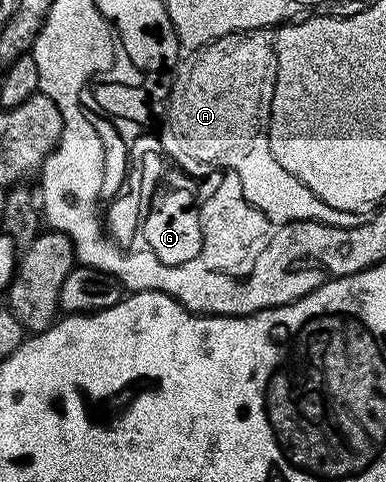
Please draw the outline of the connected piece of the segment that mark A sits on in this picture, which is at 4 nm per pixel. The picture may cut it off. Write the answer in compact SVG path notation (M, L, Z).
M264 30L237 31L205 44L197 50L190 50L178 62L173 73L171 89L171 109L169 120L174 125L172 142L177 142L176 150L186 160L198 158L207 161L210 169L222 167L237 178L239 194L252 200L267 217L285 220L294 218L325 219L325 222L343 223L346 212L333 211L317 201L315 193L287 173L271 153L269 144L269 118L271 101L277 80L277 58L273 52L273 40Z

